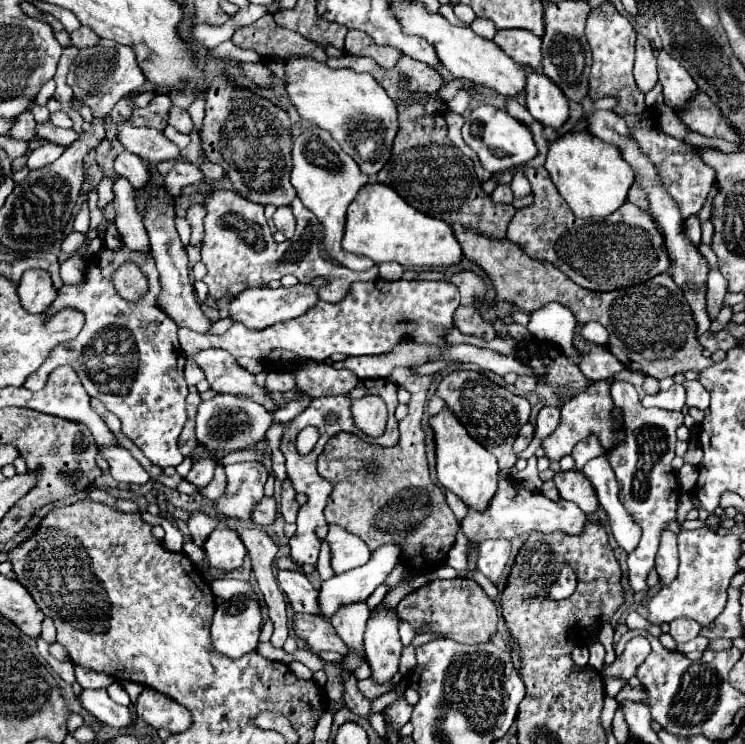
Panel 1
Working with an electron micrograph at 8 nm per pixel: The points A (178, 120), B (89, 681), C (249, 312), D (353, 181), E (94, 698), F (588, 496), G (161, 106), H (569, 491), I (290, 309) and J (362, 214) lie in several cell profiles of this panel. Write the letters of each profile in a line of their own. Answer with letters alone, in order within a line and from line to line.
A
B
C I
D
E
F H
G
J

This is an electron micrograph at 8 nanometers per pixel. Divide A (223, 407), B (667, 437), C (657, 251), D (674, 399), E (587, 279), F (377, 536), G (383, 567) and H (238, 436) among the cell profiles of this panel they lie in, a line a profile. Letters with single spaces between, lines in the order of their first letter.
A H
B
C E
D
F
G

